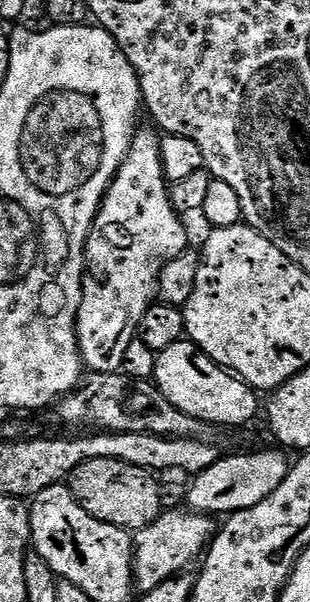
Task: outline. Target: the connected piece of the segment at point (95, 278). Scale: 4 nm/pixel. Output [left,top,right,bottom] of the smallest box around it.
[77,131,190,372]

